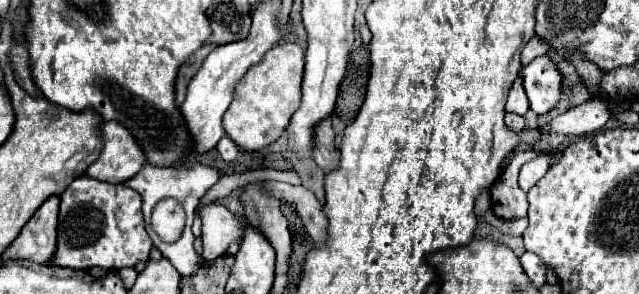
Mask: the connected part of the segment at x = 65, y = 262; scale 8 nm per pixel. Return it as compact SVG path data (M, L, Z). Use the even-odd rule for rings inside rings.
M92 177L74 179L60 195L58 251L54 265L72 269L122 269L150 259L152 239L144 229L140 195L124 185L96 181Z

